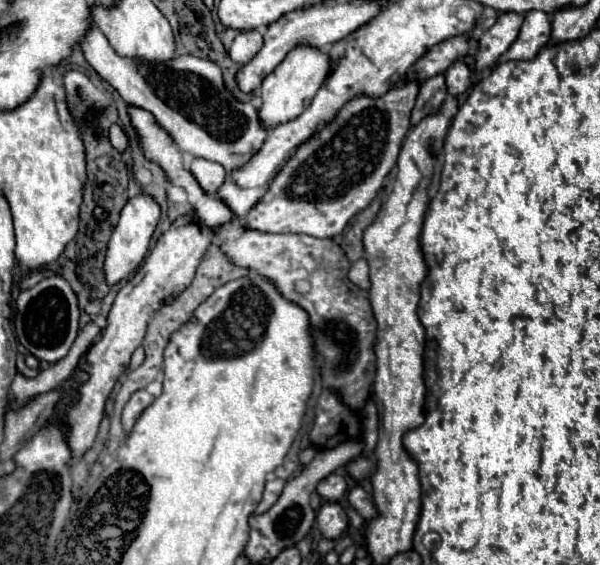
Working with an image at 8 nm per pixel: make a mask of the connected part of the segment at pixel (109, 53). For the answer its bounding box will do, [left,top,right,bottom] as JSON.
[79,24,269,170]

